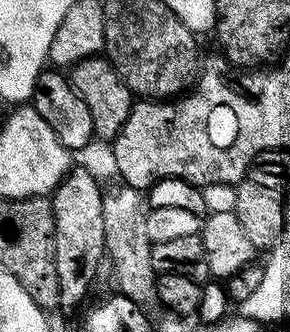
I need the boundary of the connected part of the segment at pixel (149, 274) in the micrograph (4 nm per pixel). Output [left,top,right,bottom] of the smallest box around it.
[103,185,158,305]

